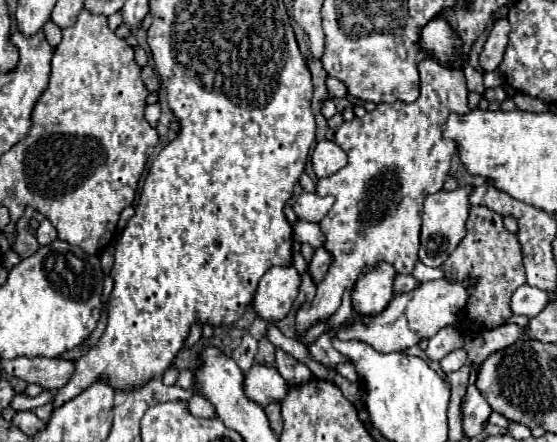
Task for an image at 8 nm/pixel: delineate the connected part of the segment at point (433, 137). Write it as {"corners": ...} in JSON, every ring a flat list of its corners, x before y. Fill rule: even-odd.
{"corners":[[424,59,418,65,420,69,420,97,414,103,378,103,374,111,366,113,364,117,356,117,352,121,346,121,336,131,336,143,346,151,348,165,340,169,336,175,330,175,326,179,316,181,316,193,318,195,332,195,334,205,320,223,324,233,324,247,332,253,334,263,328,271,328,275,318,283,316,297,310,301,310,305,302,305,296,313,296,333,298,339,304,337,304,333,318,321,328,319,336,313,340,307,340,299,344,289,352,289,360,271,364,267,374,267,380,261,388,261,396,267,400,273,410,273,418,261,418,247,420,247,420,225,422,225,422,203,424,197,430,193,436,193,442,189,448,171,452,155,456,153,454,143,446,141,442,137,442,127,450,113,466,115,470,111,466,101,466,83,458,81,462,75,452,75,450,69,444,69,436,61]]}

